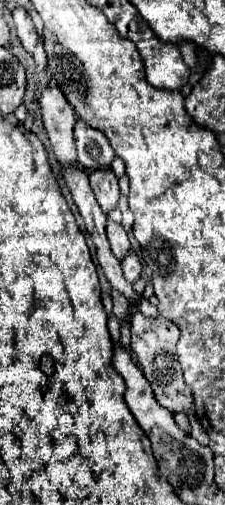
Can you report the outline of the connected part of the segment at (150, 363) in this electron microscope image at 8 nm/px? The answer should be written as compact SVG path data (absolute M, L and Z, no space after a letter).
M138 311L134 313L130 347L136 353L138 367L142 369L144 377L152 383L154 397L164 409L168 409L170 413L186 413L188 415L192 411L194 397L192 397L190 387L186 387L186 383L182 379L182 369L180 369L178 355L176 355L176 343L178 343L178 327L174 323L170 323L170 319L144 317Z

